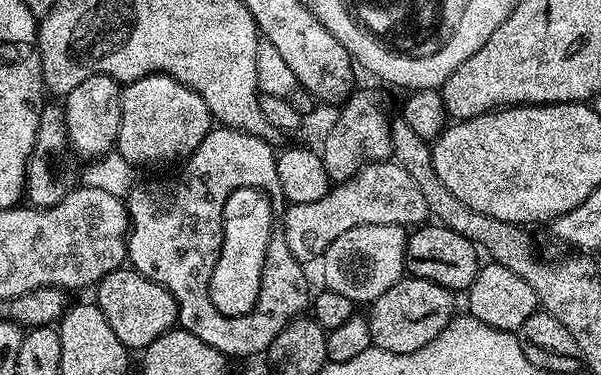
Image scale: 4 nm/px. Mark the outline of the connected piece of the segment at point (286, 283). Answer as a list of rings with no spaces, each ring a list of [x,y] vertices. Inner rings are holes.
[[[225,127],[211,128],[206,138],[196,147],[191,157],[185,158],[177,166],[178,173],[171,177],[162,177],[159,181],[150,181],[147,185],[135,184],[125,198],[124,204],[128,214],[128,232],[126,234],[126,256],[129,264],[140,275],[152,279],[171,293],[178,304],[178,325],[187,329],[196,339],[204,339],[208,347],[226,354],[227,358],[250,357],[253,353],[265,354],[272,339],[284,331],[284,327],[297,317],[307,312],[312,301],[312,288],[306,282],[303,262],[292,255],[285,237],[274,235],[267,245],[266,258],[263,261],[262,282],[259,287],[258,301],[254,309],[243,317],[229,317],[221,314],[213,306],[209,295],[209,281],[217,263],[222,245],[222,212],[225,201],[231,192],[238,188],[256,188],[268,191],[272,198],[273,208],[285,210],[288,202],[284,187],[280,187],[280,175],[276,175],[278,158],[276,149],[270,146],[265,137],[257,137],[239,129]]]

